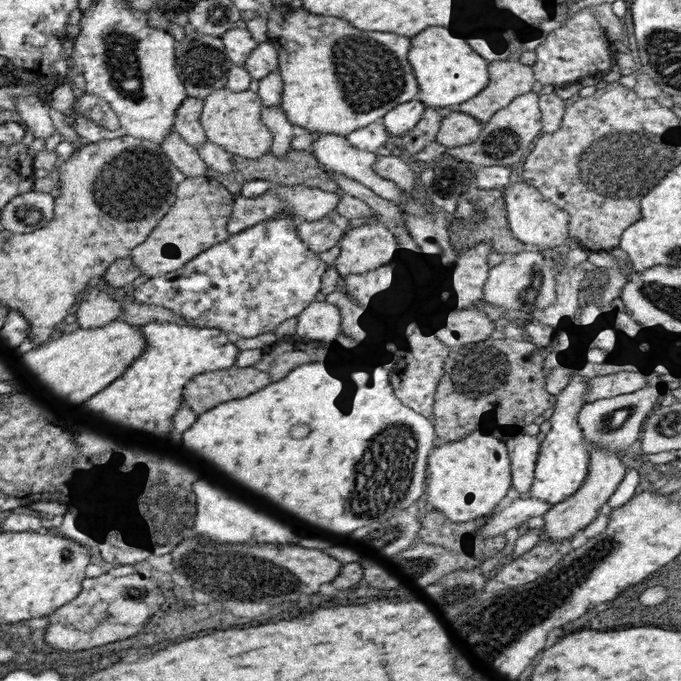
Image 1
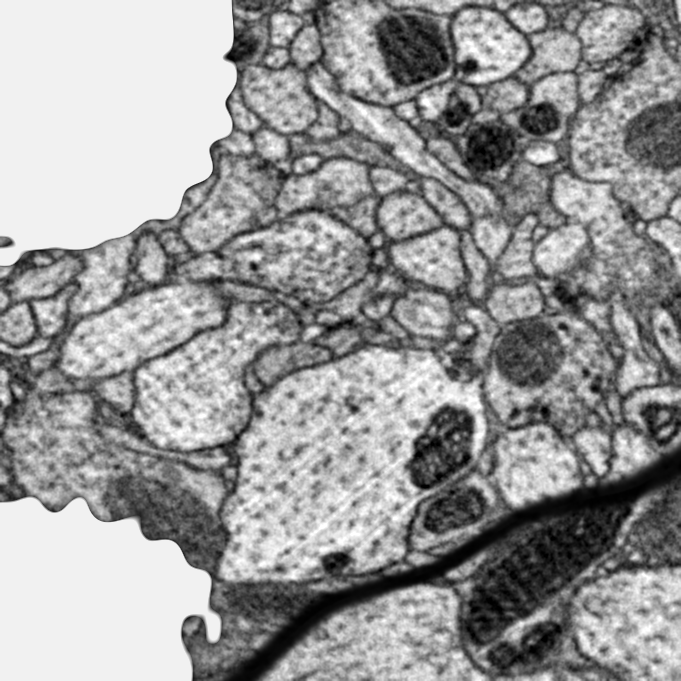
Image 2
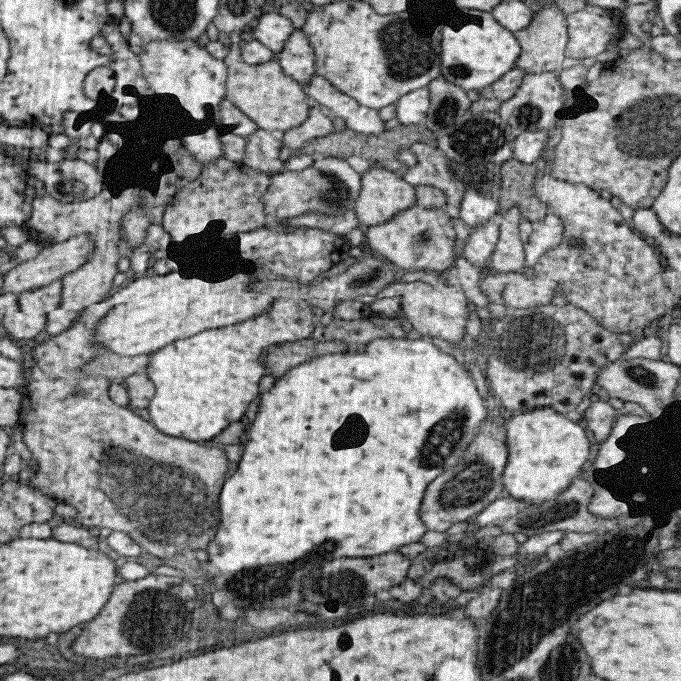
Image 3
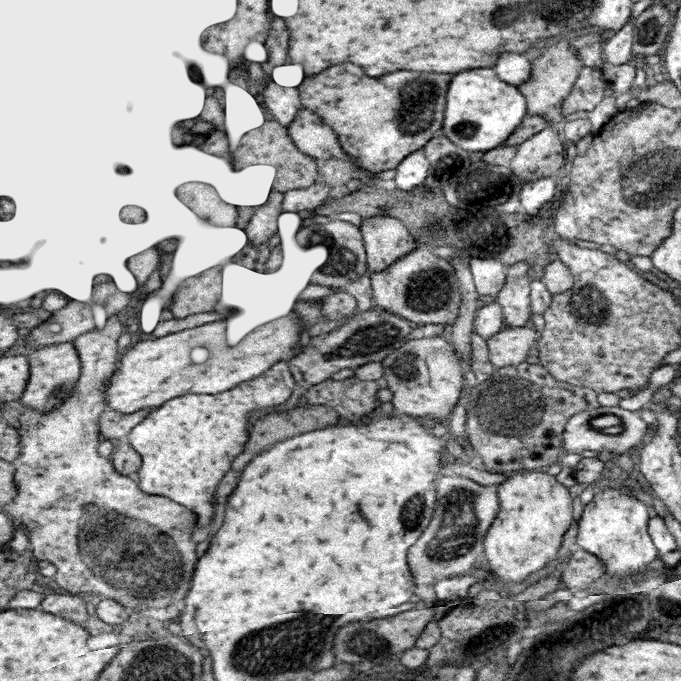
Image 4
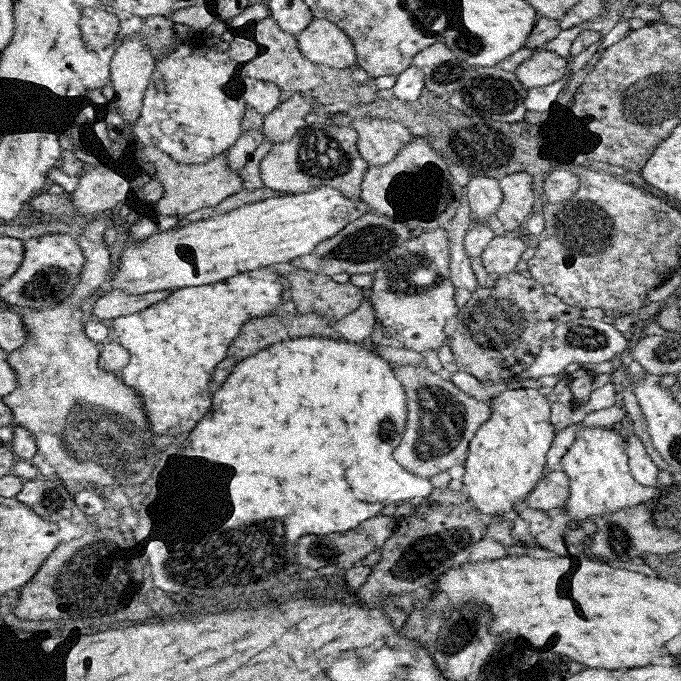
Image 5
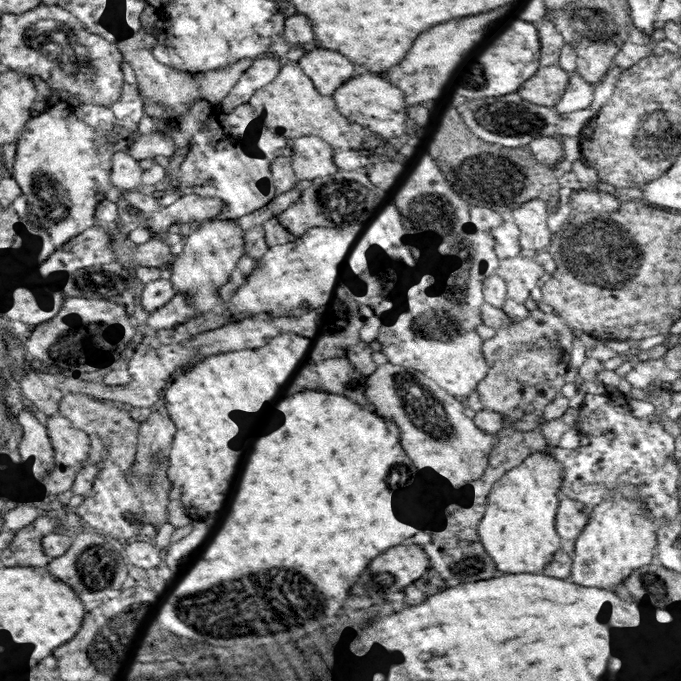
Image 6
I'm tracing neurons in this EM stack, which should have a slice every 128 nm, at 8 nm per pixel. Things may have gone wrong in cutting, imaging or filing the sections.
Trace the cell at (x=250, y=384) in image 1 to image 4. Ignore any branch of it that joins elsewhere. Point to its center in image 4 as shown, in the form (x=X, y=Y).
(x=274, y=428)

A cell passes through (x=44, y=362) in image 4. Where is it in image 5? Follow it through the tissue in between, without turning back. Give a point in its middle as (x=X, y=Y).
(x=52, y=265)

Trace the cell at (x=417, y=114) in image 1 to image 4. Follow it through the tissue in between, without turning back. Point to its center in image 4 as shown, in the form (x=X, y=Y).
(x=414, y=170)

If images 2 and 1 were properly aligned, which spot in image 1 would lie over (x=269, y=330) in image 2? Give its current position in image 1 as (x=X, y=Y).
(x=212, y=359)

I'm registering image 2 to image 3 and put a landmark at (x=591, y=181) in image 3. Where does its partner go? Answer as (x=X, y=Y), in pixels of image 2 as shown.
(x=607, y=185)

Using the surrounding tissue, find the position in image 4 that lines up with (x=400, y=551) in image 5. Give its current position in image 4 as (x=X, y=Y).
(x=453, y=641)

